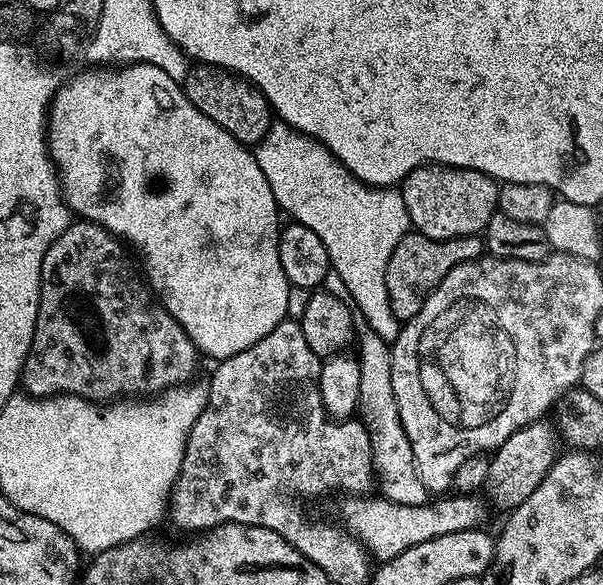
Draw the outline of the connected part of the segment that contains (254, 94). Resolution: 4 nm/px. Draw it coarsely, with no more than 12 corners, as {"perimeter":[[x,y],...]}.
{"perimeter":[[206,65],[181,83],[192,105],[240,145],[273,122],[249,83]]}

